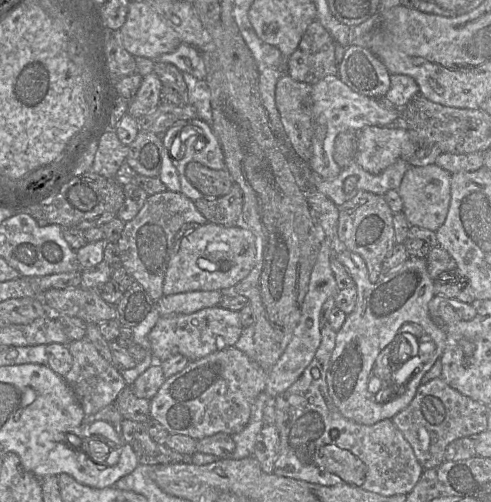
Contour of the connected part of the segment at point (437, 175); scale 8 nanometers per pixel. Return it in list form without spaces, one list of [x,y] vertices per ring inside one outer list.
[[[432,164],[421,167],[409,167],[398,194],[403,201],[403,214],[410,226],[437,231],[444,223],[451,197],[451,174],[439,166]]]

